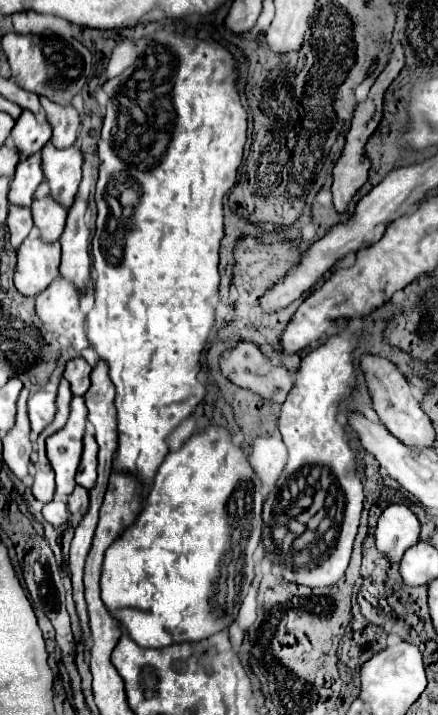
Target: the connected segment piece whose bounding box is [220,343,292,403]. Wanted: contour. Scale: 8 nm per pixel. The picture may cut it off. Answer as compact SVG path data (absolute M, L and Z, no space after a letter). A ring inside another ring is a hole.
M238 343L238 347L222 357L220 367L224 377L228 377L234 385L246 387L260 397L278 403L282 403L292 389L290 373L266 359L252 343Z

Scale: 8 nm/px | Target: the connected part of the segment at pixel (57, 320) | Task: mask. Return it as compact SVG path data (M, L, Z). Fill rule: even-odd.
M56 277L48 289L36 295L36 313L42 323L50 325L58 335L68 337L74 351L88 347L86 317L80 311L80 293L72 281Z

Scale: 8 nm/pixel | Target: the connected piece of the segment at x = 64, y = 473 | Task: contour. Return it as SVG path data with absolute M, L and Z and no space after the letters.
M74 397L70 403L70 417L66 425L46 439L48 461L56 473L56 493L70 495L76 487L74 475L82 455L86 407L82 397Z

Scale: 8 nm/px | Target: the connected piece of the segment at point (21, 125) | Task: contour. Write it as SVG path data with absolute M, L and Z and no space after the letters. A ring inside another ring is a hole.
M24 109L22 115L18 117L14 129L12 129L12 141L14 147L22 155L34 155L42 151L42 147L50 141L52 137L52 127L46 119L36 117L32 111Z

